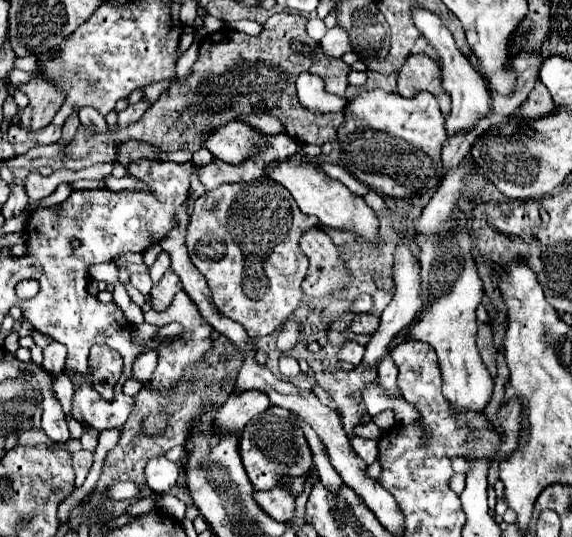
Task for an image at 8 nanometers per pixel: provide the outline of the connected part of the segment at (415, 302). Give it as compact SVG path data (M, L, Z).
M398 241L398 245L396 245L394 273L392 273L392 277L394 277L394 283L396 283L396 293L394 293L390 305L384 309L384 313L382 313L382 317L380 317L380 327L378 327L378 331L374 333L372 341L366 345L366 355L364 355L362 361L368 363L368 365L380 361L380 359L386 355L390 339L392 339L396 333L400 333L400 331L416 317L416 313L418 313L420 307L422 307L422 299L420 299L420 265L418 265L418 259L412 255L410 247L408 247L404 241Z

